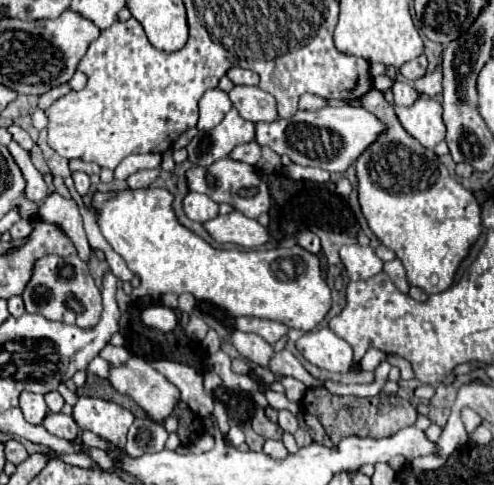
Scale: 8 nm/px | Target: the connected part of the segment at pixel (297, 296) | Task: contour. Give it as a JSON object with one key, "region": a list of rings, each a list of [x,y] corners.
{"region":[[[144,188],[144,190],[124,190],[118,194],[102,194],[96,192],[92,200],[94,208],[98,208],[98,226],[108,240],[108,244],[126,260],[128,268],[140,276],[142,284],[133,289],[130,298],[138,300],[150,296],[158,300],[164,292],[190,292],[196,300],[210,300],[212,304],[224,308],[234,318],[238,316],[256,316],[266,320],[276,320],[286,324],[288,328],[296,328],[302,332],[314,330],[328,310],[332,308],[332,294],[322,278],[320,260],[316,254],[302,250],[300,246],[292,248],[276,248],[276,250],[216,250],[200,236],[178,224],[172,212],[172,194],[162,188]]]}

